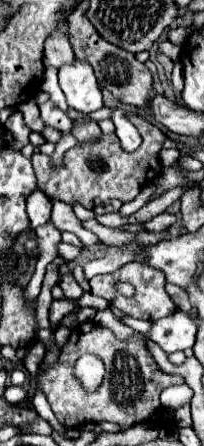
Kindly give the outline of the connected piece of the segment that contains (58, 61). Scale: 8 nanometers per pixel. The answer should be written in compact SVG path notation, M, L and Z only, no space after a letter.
M62 20L62 26L46 40L44 44L44 65L64 66L64 64L72 64L74 62L74 52L68 44L68 40L64 38L64 30L66 30L66 20Z

